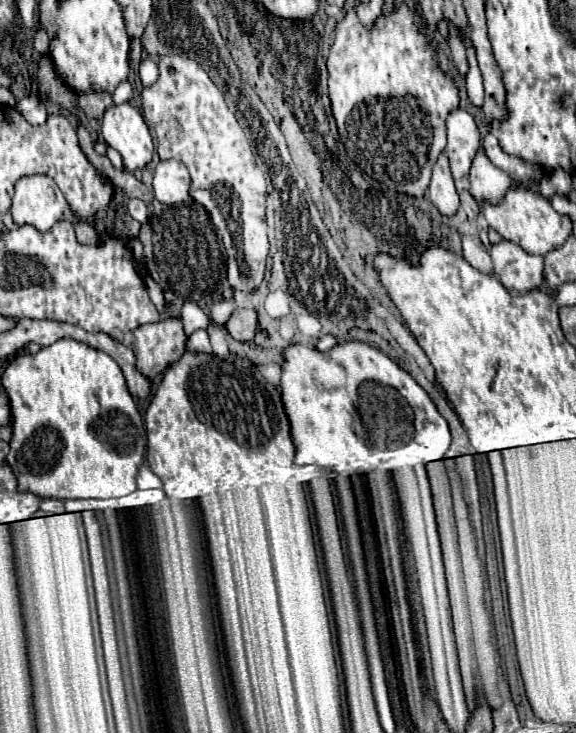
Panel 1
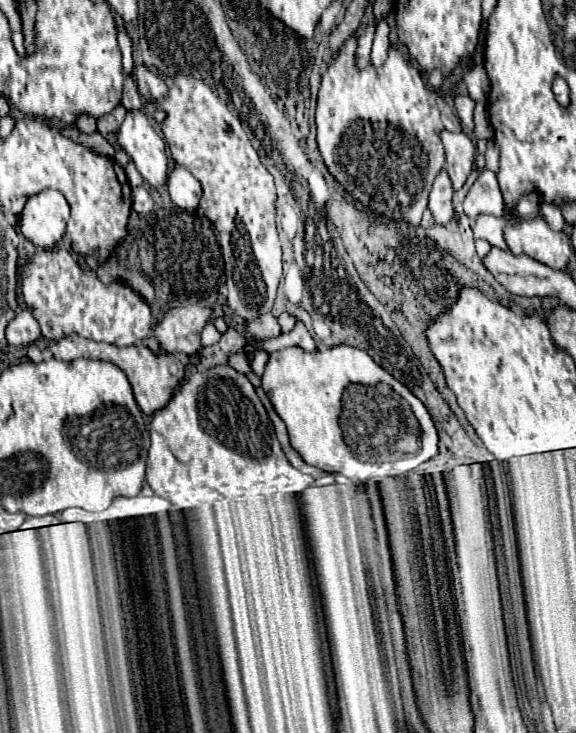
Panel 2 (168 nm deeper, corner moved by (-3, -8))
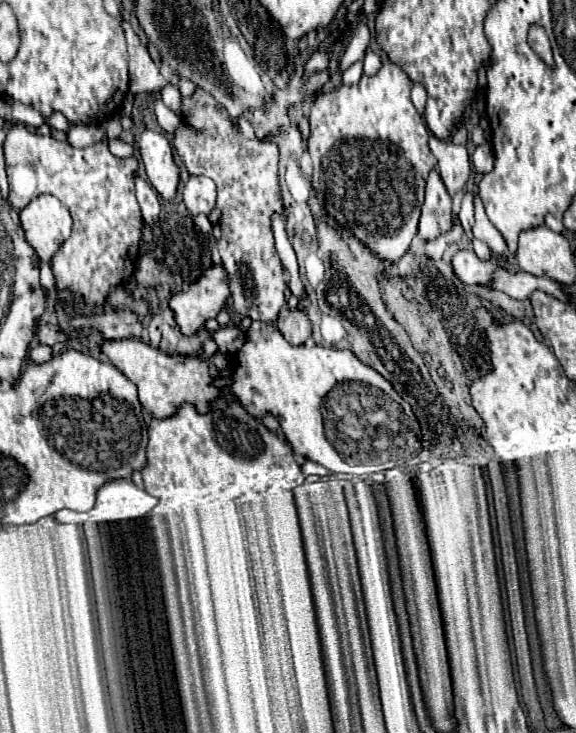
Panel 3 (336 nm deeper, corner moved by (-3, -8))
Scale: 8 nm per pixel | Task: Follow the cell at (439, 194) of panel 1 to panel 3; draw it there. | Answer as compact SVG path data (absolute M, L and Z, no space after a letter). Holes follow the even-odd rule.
M437 169L429 173L425 187L425 203L421 207L419 235L425 241L433 241L437 235L451 227L451 195L447 193Z

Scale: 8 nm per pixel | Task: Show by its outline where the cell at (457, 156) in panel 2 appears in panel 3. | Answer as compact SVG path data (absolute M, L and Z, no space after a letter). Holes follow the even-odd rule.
M435 135L429 137L429 147L437 157L439 175L453 196L459 189L463 189L469 179L469 153L465 145L455 145L449 139L437 139Z

